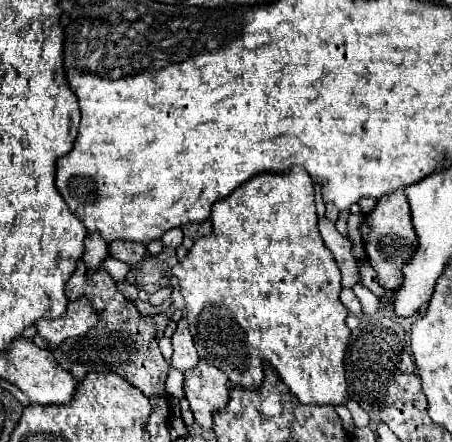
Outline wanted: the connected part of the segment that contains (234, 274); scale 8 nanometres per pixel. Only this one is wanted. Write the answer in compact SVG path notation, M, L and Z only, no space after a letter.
M293 166L291 172L287 174L261 174L251 178L249 182L241 184L235 192L231 192L227 198L219 200L213 204L211 210L211 222L213 222L213 232L205 238L195 240L193 248L189 250L187 258L173 266L173 276L179 280L181 294L185 298L185 314L189 322L189 330L193 334L195 348L199 352L199 358L213 364L215 368L223 370L229 376L229 386L241 386L245 390L259 388L263 384L263 364L271 362L271 366L277 370L281 376L283 384L299 398L301 404L315 404L315 406L341 406L347 400L347 384L345 384L345 366L343 358L347 352L347 344L351 338L351 330L345 324L347 318L347 308L339 300L341 292L341 272L331 256L331 252L325 248L319 228L317 228L317 212L315 212L315 202L313 202L313 182L309 174L305 172L303 166Z

